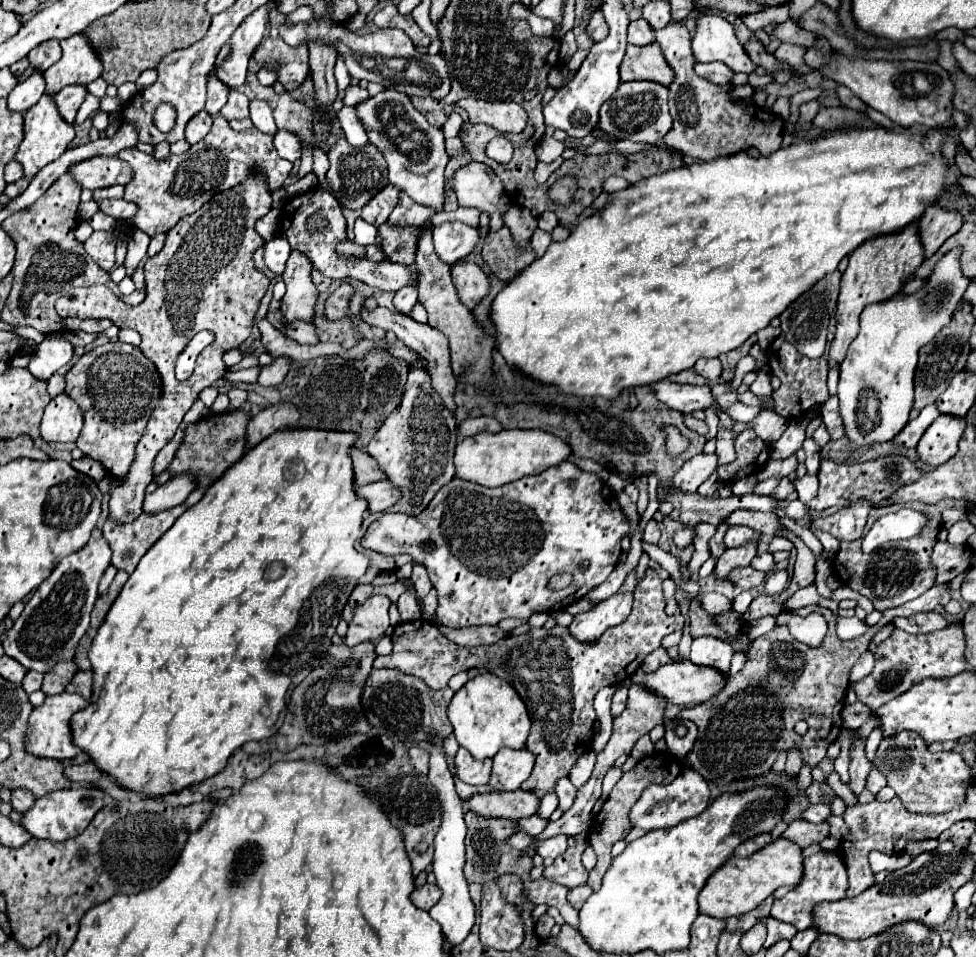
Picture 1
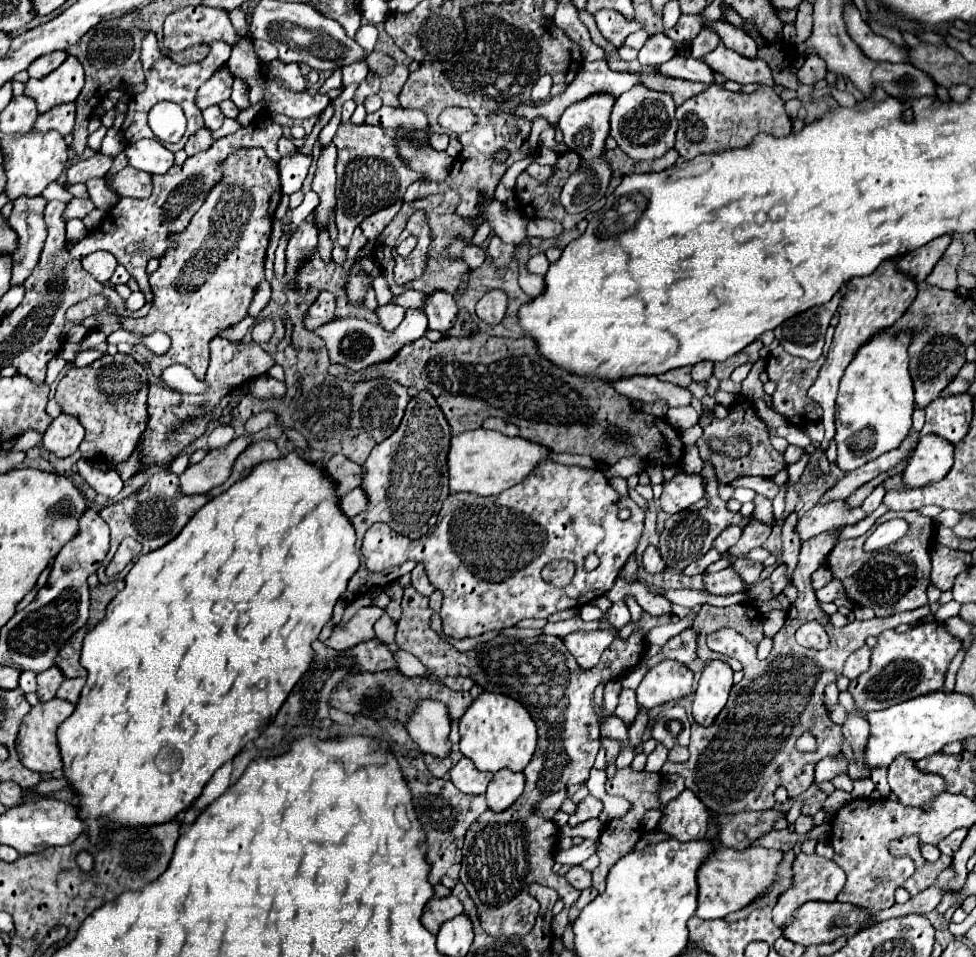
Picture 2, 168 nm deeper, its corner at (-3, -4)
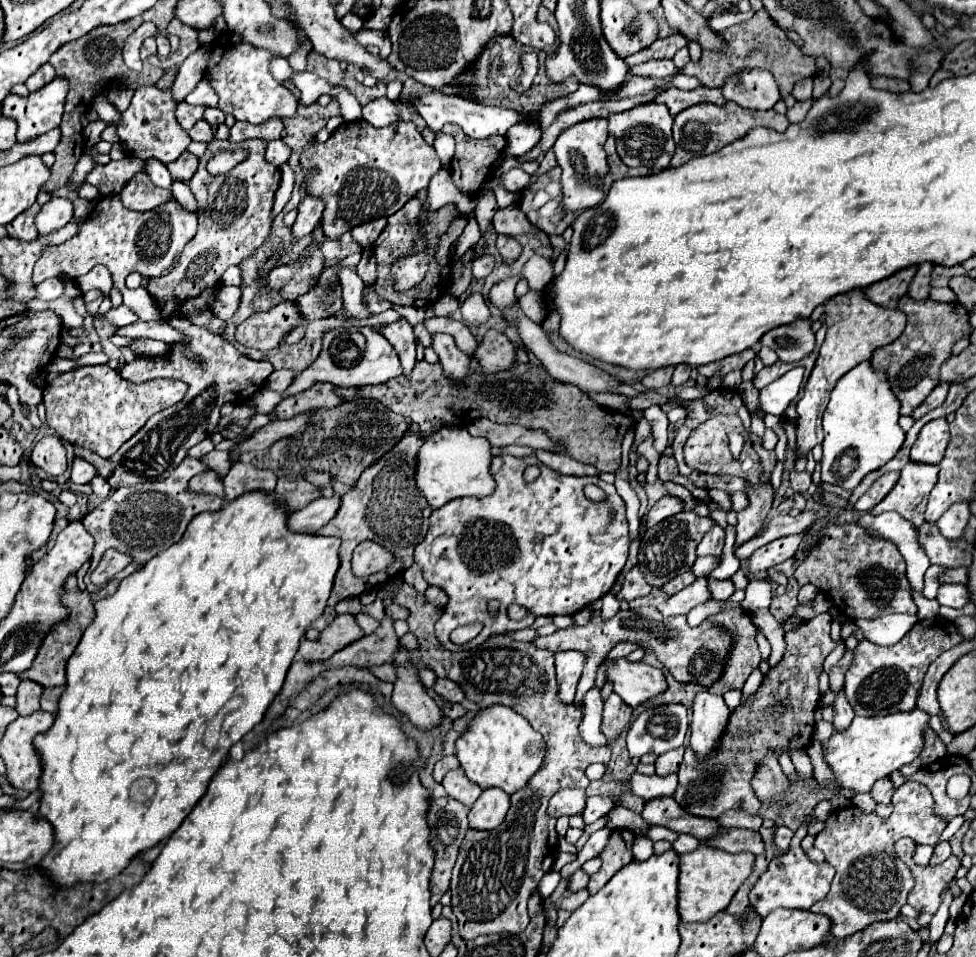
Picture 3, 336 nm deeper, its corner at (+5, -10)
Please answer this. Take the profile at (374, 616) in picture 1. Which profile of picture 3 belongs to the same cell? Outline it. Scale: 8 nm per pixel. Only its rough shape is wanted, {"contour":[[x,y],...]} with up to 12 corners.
{"contour":[[342,614],[314,642],[302,640],[304,660],[326,660],[360,640],[364,630]]}

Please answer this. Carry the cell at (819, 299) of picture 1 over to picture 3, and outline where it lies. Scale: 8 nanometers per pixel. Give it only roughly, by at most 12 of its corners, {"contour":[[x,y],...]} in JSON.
{"contour":[[810,318],[766,332],[762,346],[782,362],[800,362],[814,350]]}

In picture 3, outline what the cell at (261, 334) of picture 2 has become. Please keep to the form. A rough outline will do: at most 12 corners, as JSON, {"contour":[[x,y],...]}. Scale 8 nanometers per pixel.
{"contour":[[296,302],[256,312],[236,328],[248,348],[272,350],[302,320]]}

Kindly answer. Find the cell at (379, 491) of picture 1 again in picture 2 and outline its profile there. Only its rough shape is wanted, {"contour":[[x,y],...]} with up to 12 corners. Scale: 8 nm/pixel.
{"contour":[[362,488],[340,496],[340,510],[354,518],[364,510]]}

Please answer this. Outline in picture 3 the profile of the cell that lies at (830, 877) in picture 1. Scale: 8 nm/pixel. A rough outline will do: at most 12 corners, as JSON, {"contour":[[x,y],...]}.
{"contour":[[808,824],[788,854],[774,858],[750,892],[760,916],[776,908],[810,910],[834,878],[800,848]]}

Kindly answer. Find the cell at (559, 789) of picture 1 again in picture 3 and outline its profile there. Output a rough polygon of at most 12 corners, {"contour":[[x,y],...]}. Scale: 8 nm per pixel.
{"contour":[[592,796],[586,800],[582,818],[586,824],[614,808],[614,798]]}

